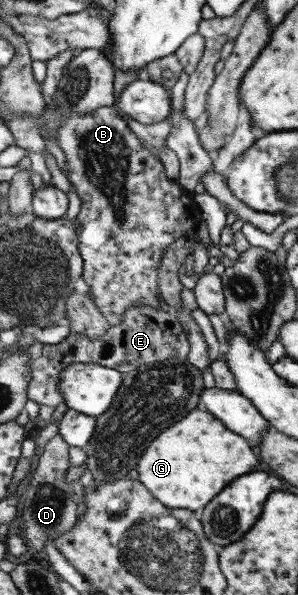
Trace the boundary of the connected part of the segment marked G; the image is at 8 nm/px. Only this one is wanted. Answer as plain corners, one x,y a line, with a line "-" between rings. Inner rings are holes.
201,408
192,409
181,421
169,427
167,431
163,431
143,453
137,472
140,475
139,480
154,494
154,498
158,498
166,506
175,509
189,509
198,514
233,479
255,471
253,467
260,463
257,449
246,437
229,429
214,413

